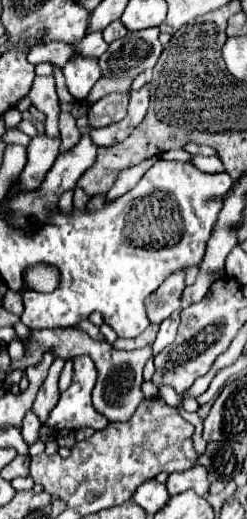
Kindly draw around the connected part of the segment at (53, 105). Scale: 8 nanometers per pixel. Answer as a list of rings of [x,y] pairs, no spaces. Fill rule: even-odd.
[[[36,76],[28,96],[32,100],[32,106],[46,114],[46,136],[52,136],[52,138],[58,136],[60,134],[60,130],[58,130],[60,104],[58,104],[58,96],[56,96],[54,76]]]

